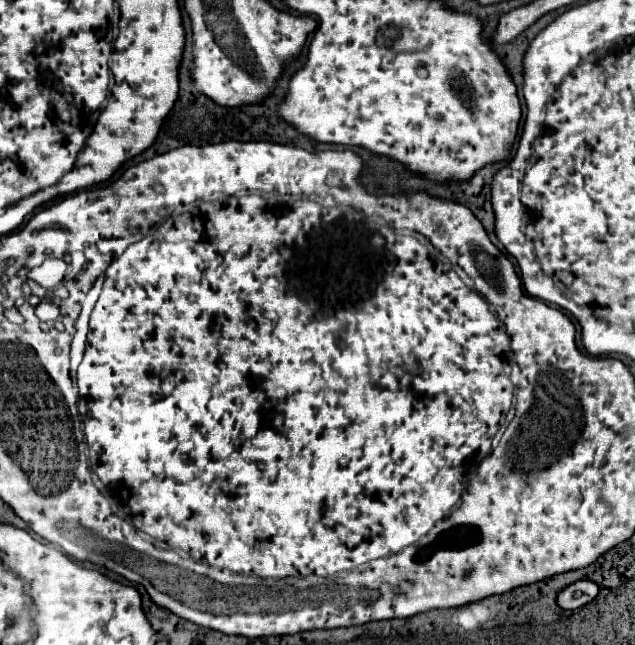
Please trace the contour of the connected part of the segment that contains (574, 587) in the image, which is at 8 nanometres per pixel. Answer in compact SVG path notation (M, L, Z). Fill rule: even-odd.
M576 581L558 595L558 605L562 609L578 609L590 603L596 595L598 595L598 587L592 581Z

